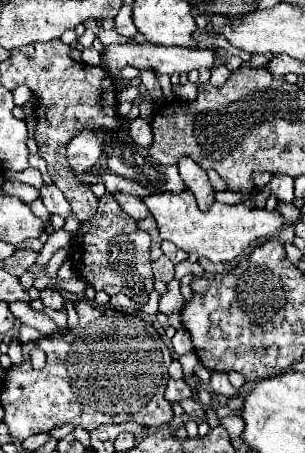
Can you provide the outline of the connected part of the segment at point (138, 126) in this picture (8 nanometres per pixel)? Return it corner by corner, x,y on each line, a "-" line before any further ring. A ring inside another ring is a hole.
138,117
138,119
134,119
130,123
128,131
130,131
130,137
132,137
132,141
136,145
140,145
140,147
150,147
152,145
154,135
152,135
152,129
150,129
150,123
148,121
144,121
144,119

